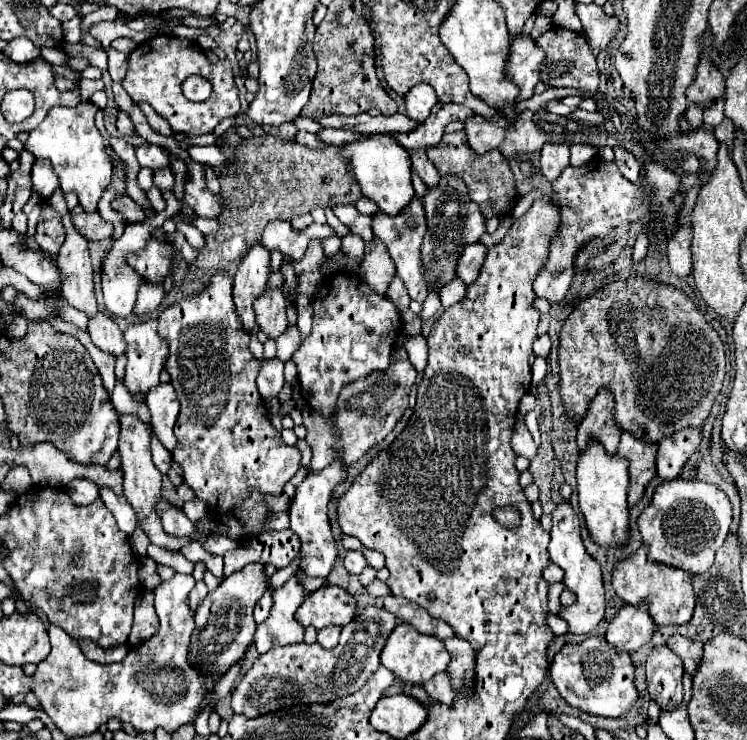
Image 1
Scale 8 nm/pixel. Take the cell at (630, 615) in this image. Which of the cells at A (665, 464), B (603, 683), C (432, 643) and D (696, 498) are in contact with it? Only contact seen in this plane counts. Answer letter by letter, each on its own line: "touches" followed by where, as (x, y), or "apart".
A: apart
B: touches (615, 648)
C: apart
D: apart

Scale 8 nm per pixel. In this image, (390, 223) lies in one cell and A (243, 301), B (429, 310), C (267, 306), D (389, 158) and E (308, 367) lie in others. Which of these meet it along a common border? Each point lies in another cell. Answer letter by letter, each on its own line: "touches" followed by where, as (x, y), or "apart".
A: apart
B: touches (426, 295)
C: apart
D: touches (399, 210)
E: apart

